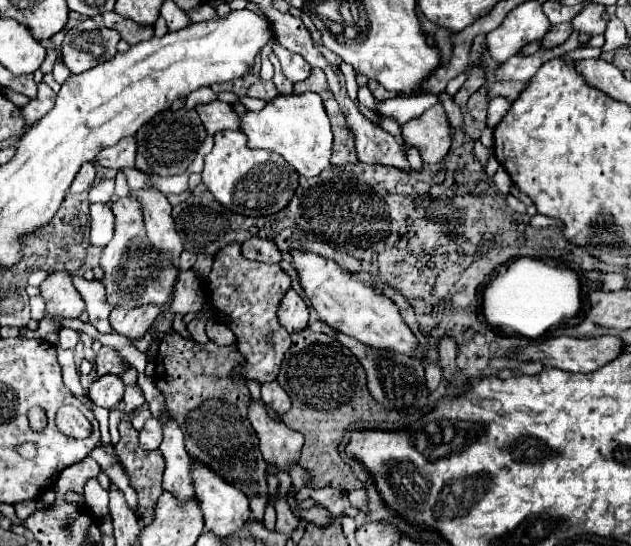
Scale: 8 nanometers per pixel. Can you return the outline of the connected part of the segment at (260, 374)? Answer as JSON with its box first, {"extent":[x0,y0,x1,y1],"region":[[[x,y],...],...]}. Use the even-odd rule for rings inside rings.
{"extent":[206,242,292,382],"region":[[[230,242],[212,262],[212,272],[206,280],[206,292],[210,306],[216,310],[220,320],[234,332],[236,350],[244,356],[244,364],[238,364],[232,370],[232,380],[248,382],[272,382],[278,378],[280,364],[288,350],[292,348],[292,340],[288,330],[278,322],[278,306],[282,296],[292,288],[292,278],[278,266],[266,262],[254,262],[244,258],[242,244]]]}

